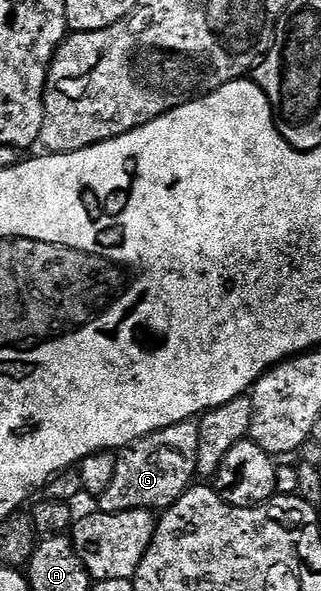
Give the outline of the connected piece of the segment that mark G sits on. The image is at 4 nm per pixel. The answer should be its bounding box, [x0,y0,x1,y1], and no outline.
[99,423,199,513]

